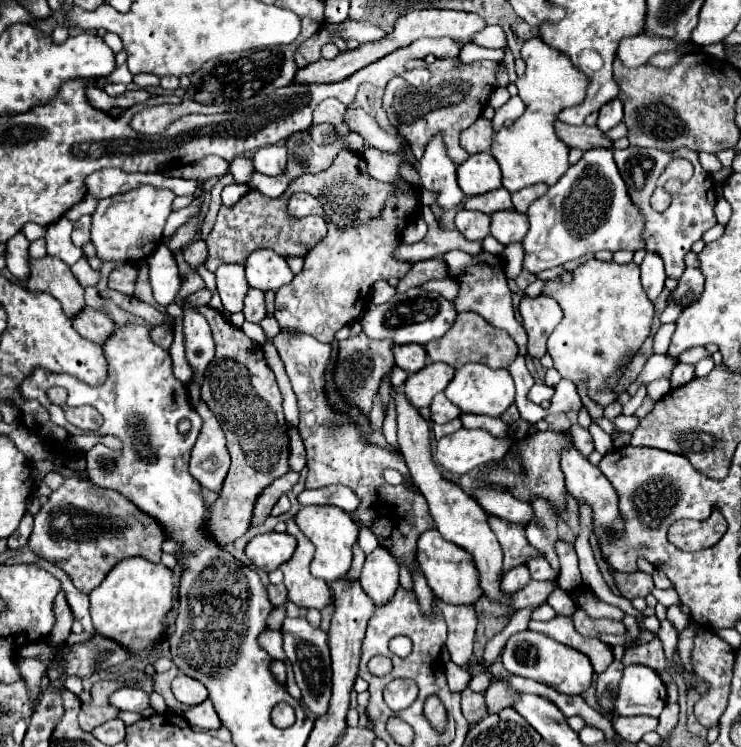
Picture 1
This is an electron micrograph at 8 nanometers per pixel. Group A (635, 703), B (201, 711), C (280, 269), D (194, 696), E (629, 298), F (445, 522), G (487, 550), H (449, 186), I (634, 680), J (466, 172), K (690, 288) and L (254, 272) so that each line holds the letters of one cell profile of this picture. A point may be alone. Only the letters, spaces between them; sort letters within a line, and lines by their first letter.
A I
B
C L
D
E
F G
H
J
K

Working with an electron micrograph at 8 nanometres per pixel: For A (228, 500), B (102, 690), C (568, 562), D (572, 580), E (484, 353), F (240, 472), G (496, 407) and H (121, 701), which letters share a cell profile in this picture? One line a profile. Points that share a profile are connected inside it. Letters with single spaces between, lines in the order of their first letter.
A F
B
C D
E
G
H

